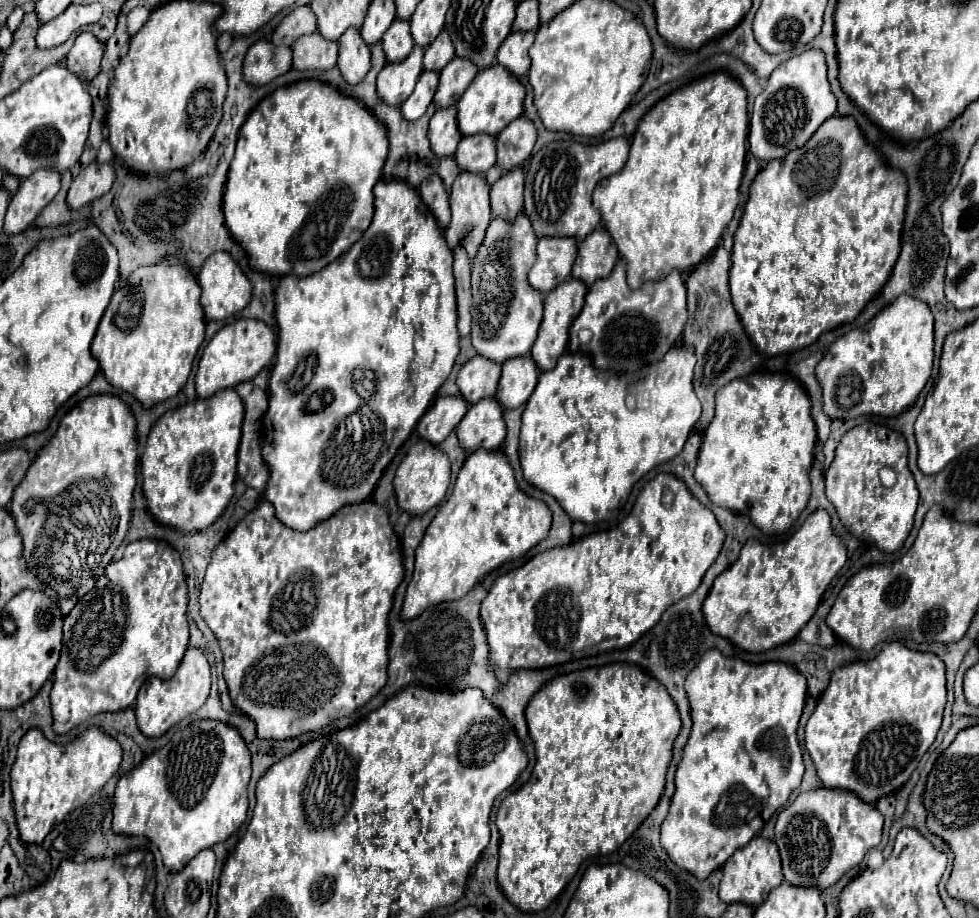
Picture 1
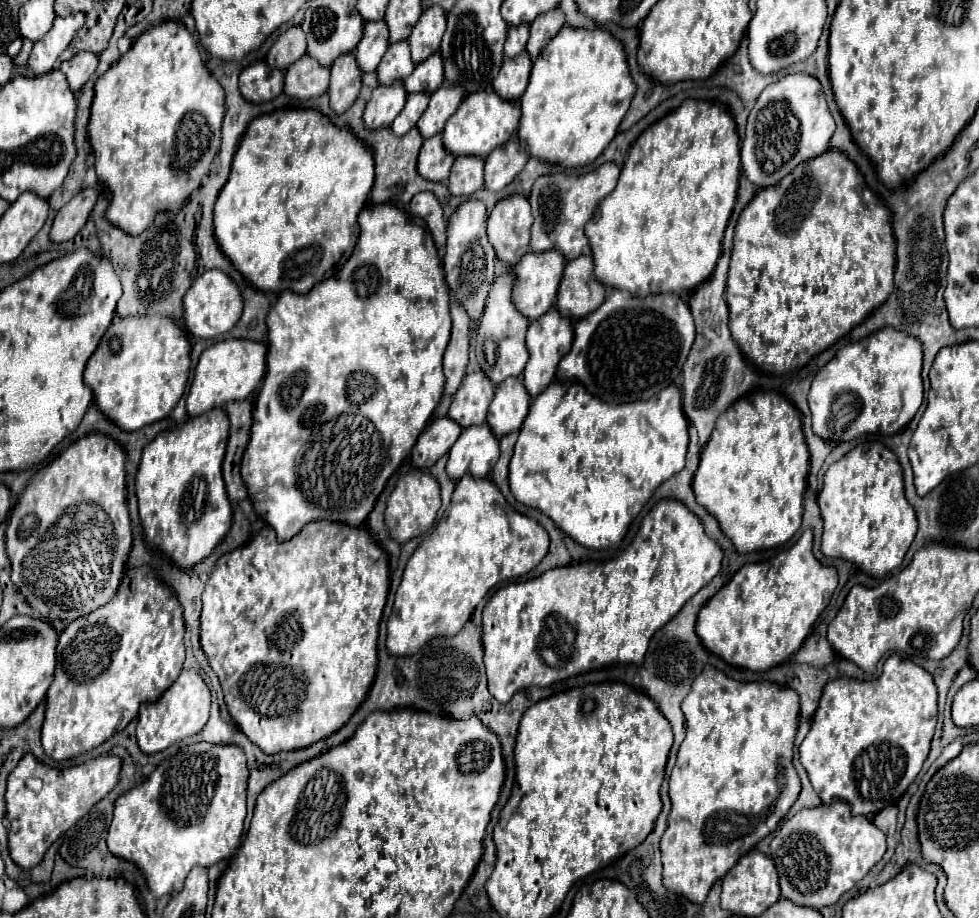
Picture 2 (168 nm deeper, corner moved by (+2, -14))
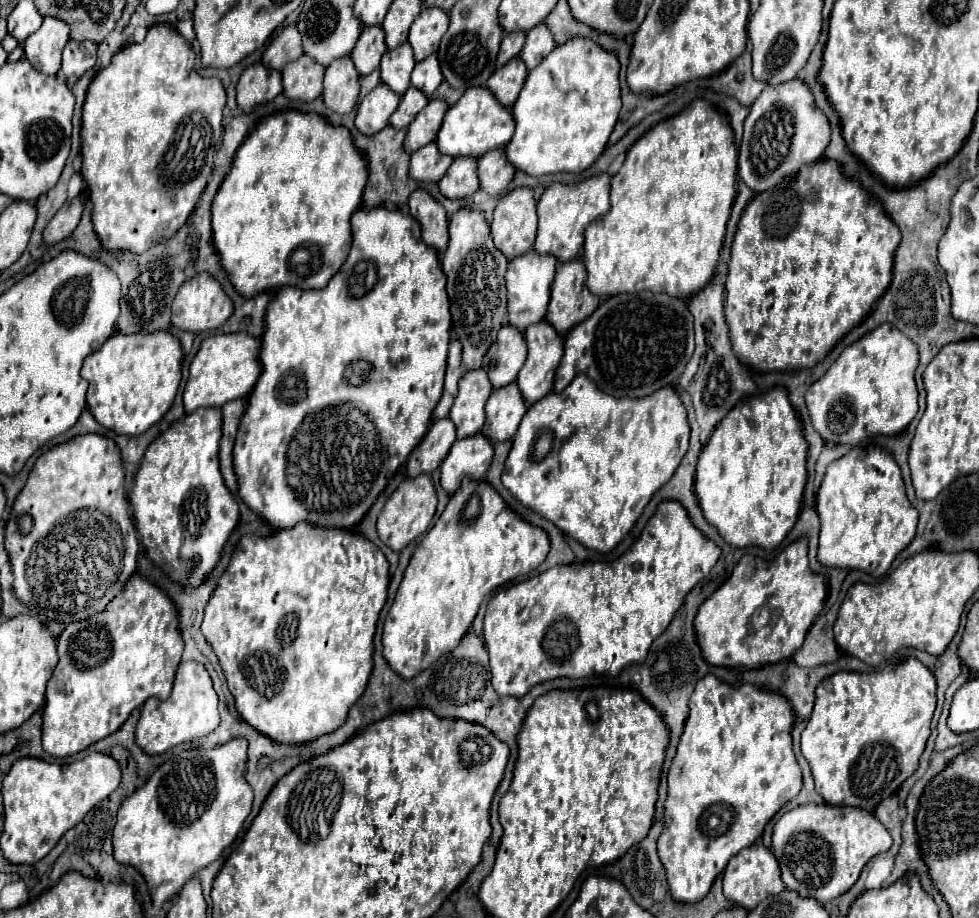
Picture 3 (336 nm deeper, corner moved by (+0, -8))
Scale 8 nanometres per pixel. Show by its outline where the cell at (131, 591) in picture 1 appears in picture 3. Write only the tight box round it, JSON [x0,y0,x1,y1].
[43,575,183,757]

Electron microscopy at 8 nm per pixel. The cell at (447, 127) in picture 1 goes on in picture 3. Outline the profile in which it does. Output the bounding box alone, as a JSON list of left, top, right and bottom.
[409,143,451,181]

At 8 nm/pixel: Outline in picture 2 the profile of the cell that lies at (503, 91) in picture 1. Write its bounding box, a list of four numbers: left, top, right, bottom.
[443,89,521,157]

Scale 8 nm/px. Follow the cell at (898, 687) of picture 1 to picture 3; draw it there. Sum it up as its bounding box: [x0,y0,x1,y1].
[801,657,935,811]

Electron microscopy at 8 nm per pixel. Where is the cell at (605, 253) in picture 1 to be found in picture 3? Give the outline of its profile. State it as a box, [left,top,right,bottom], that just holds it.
[545,259,601,337]

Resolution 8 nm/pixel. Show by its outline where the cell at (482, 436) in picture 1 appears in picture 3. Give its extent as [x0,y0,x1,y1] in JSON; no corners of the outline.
[441,433,493,495]

